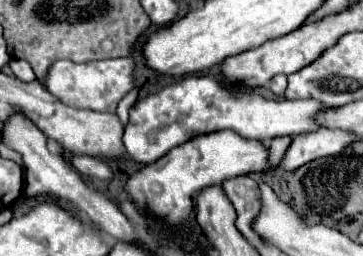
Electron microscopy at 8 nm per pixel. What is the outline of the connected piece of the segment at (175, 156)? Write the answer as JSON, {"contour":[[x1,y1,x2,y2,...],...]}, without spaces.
{"contour":[[217,130,211,134,199,134,191,142,169,150,157,162,141,168,127,180,125,190,135,204,149,208,159,218,169,218,171,224,181,224,191,214,193,192,221,184,223,180,233,176,263,172,269,168,269,150,261,140,243,138,233,130]]}

